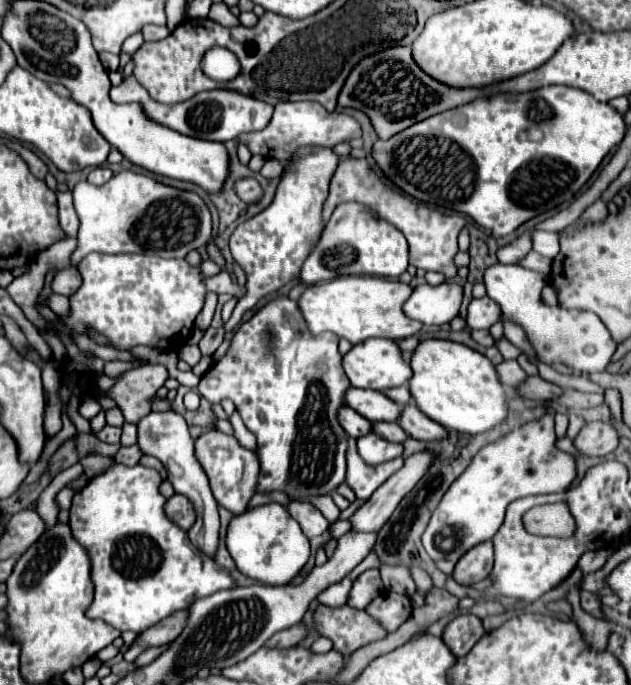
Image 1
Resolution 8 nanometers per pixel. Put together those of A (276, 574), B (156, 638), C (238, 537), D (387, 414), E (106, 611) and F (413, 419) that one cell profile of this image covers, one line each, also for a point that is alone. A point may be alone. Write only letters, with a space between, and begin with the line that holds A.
A C
B
D
E
F

